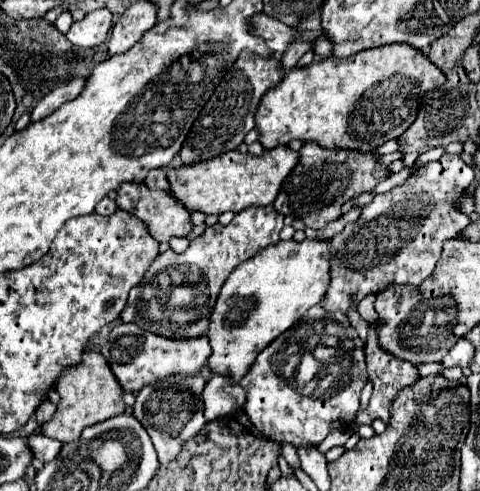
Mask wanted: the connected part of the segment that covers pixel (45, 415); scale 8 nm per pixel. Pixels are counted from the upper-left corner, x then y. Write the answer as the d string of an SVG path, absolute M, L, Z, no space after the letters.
M46 401L46 405L42 405L42 409L38 409L38 413L36 413L38 429L34 431L34 435L38 435L38 433L40 433L40 427L42 427L44 423L48 423L48 421L54 417L54 413L56 413L56 405L54 405L54 403L50 403L50 401Z

